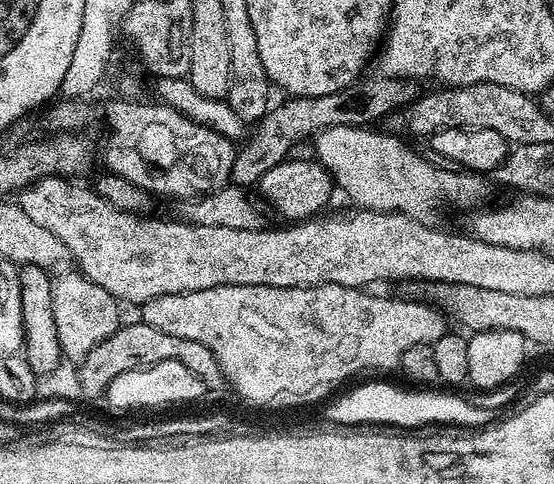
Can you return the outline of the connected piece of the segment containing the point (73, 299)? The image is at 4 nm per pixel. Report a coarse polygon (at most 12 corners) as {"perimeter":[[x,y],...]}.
{"perimeter":[[80,271],[52,278],[66,362],[123,324],[122,306]]}

